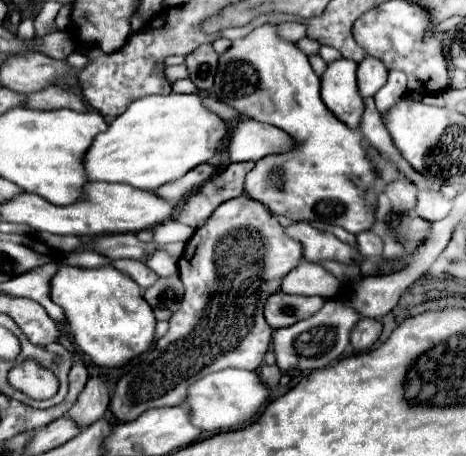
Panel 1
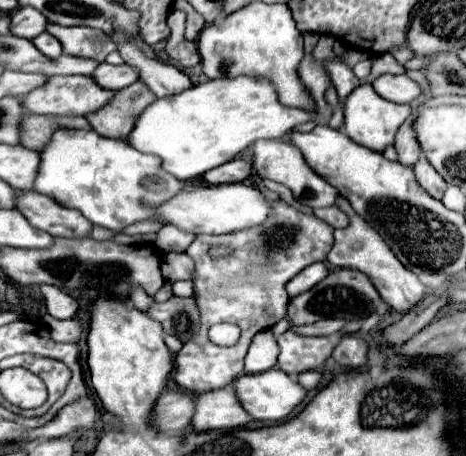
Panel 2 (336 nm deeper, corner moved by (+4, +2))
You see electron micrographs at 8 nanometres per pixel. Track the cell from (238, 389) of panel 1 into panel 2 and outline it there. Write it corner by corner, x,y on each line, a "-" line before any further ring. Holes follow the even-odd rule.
270,369
270,371
264,371
264,373
256,373
256,375
242,375
232,383
232,389
234,389
240,405
246,409
246,413
252,419
260,419
260,421
284,419
286,415
290,415
294,411
294,407
306,395
306,391
300,387
300,383
292,381
280,369

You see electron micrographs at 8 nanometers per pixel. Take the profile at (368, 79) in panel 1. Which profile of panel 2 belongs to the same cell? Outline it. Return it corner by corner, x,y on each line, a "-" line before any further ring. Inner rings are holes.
384,73
372,81
372,87
380,97
392,103
410,103
422,93
422,87
414,83
408,75

